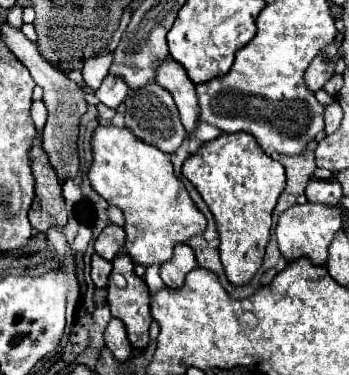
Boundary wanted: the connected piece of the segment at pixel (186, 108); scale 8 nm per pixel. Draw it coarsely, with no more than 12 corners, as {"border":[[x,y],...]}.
{"border":[[164,60],[156,82],[174,96],[182,124],[192,136],[198,114],[194,82],[186,70]]}

